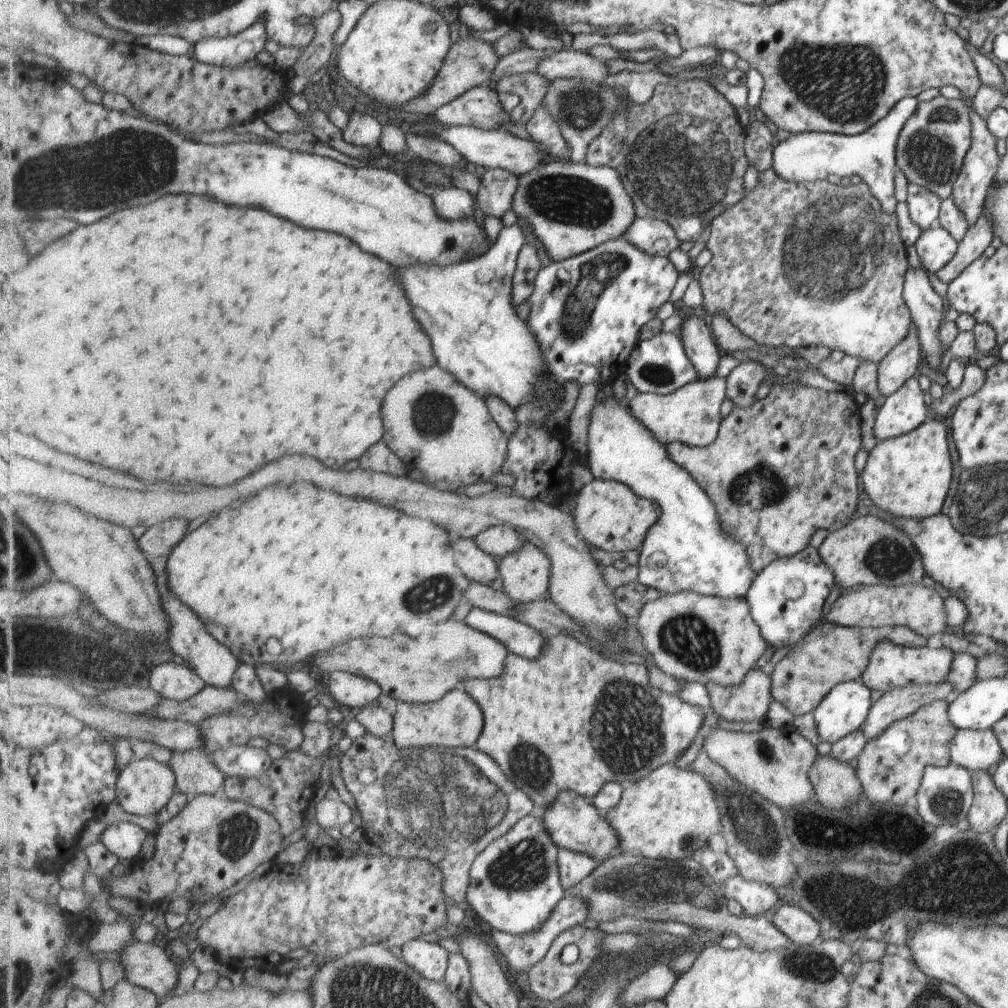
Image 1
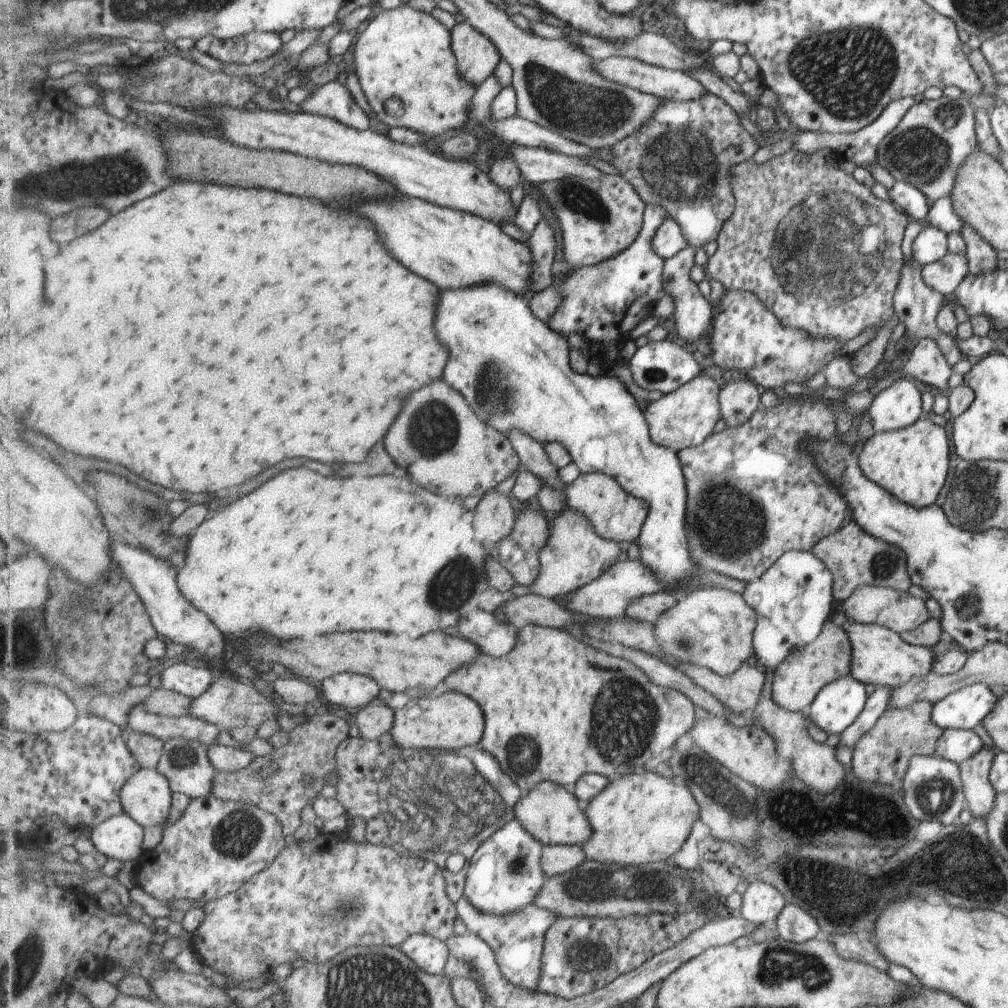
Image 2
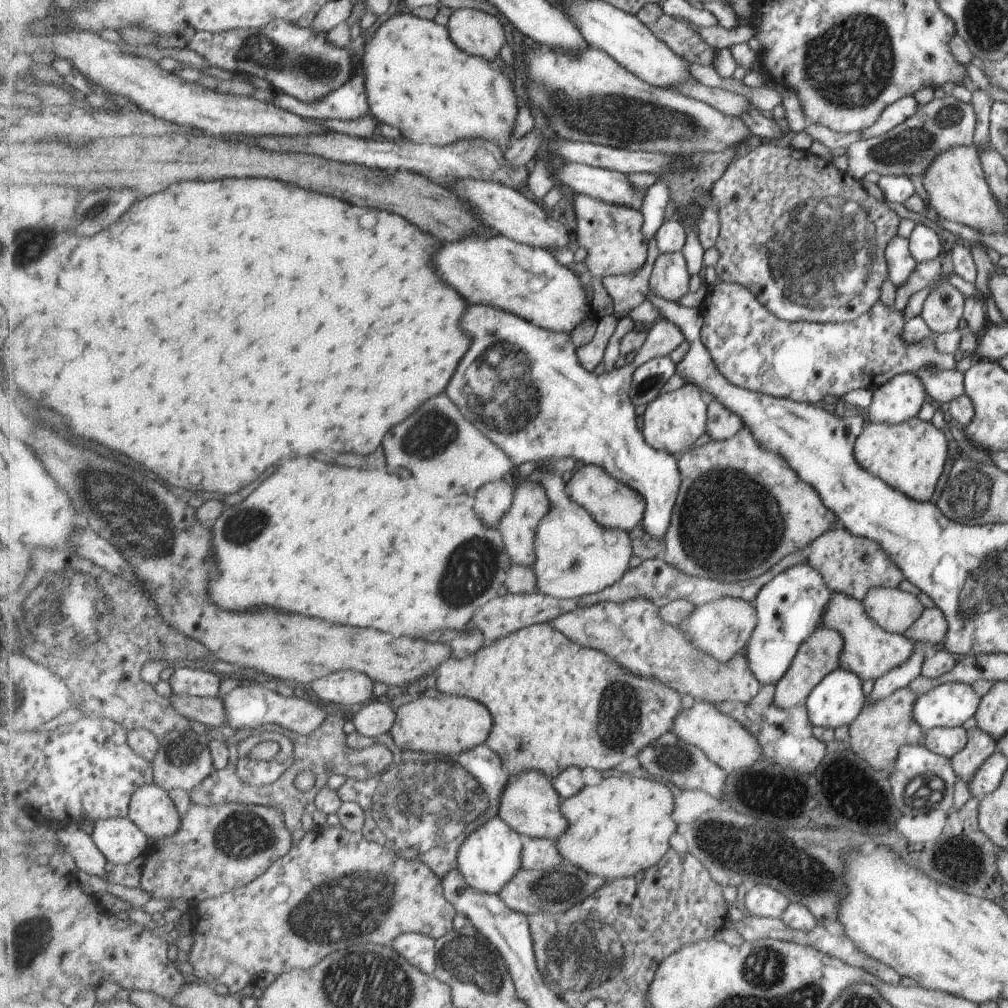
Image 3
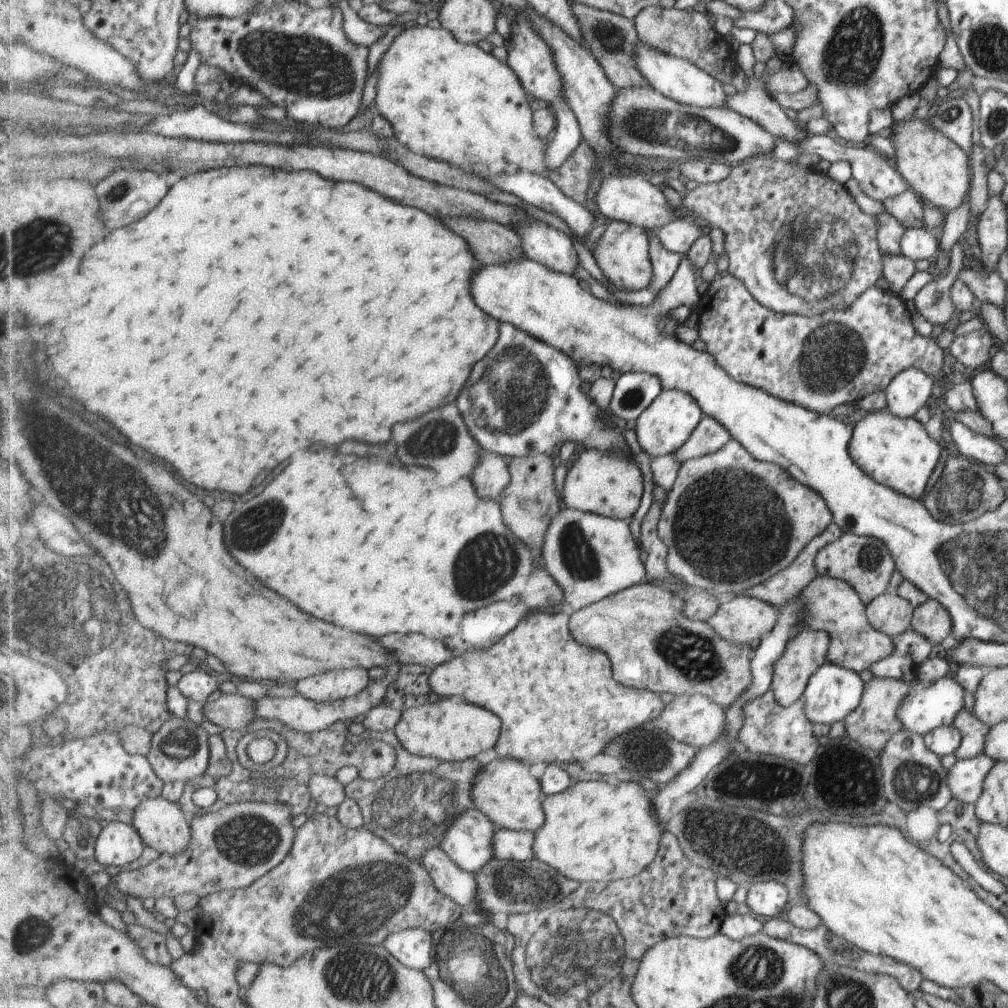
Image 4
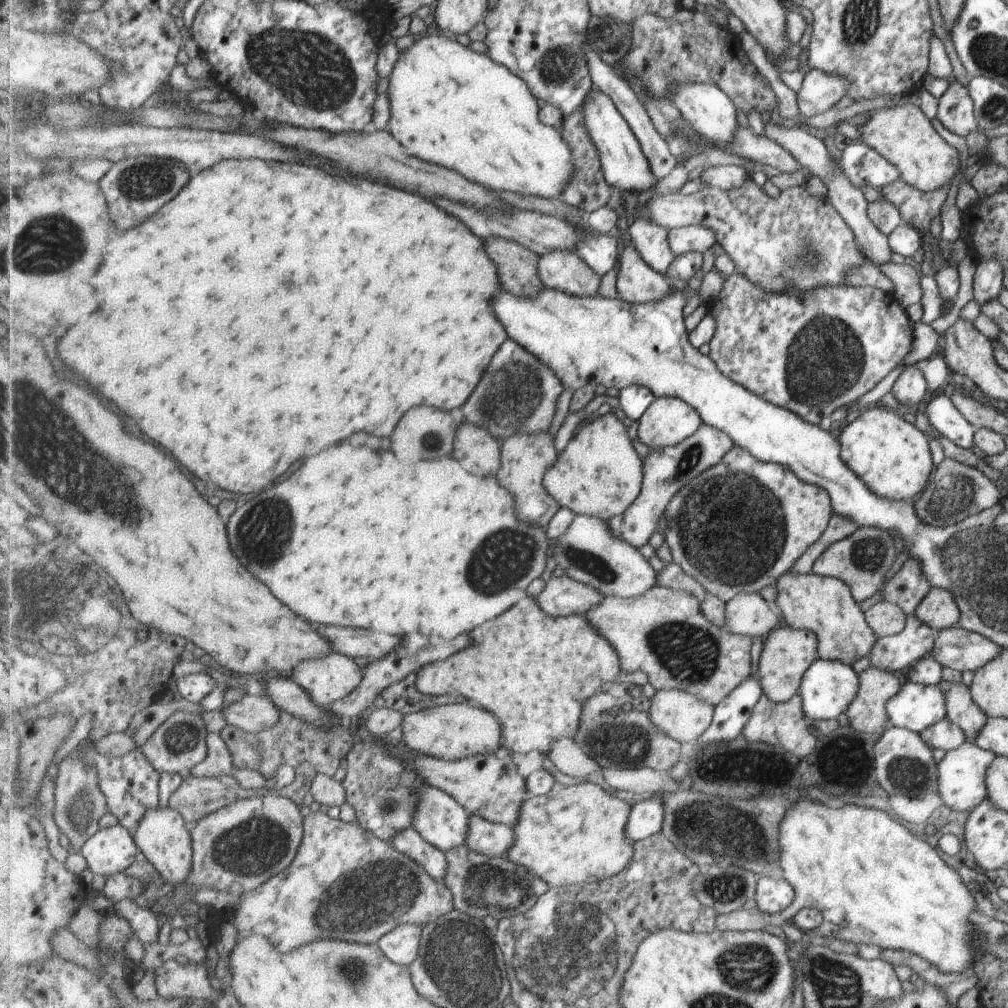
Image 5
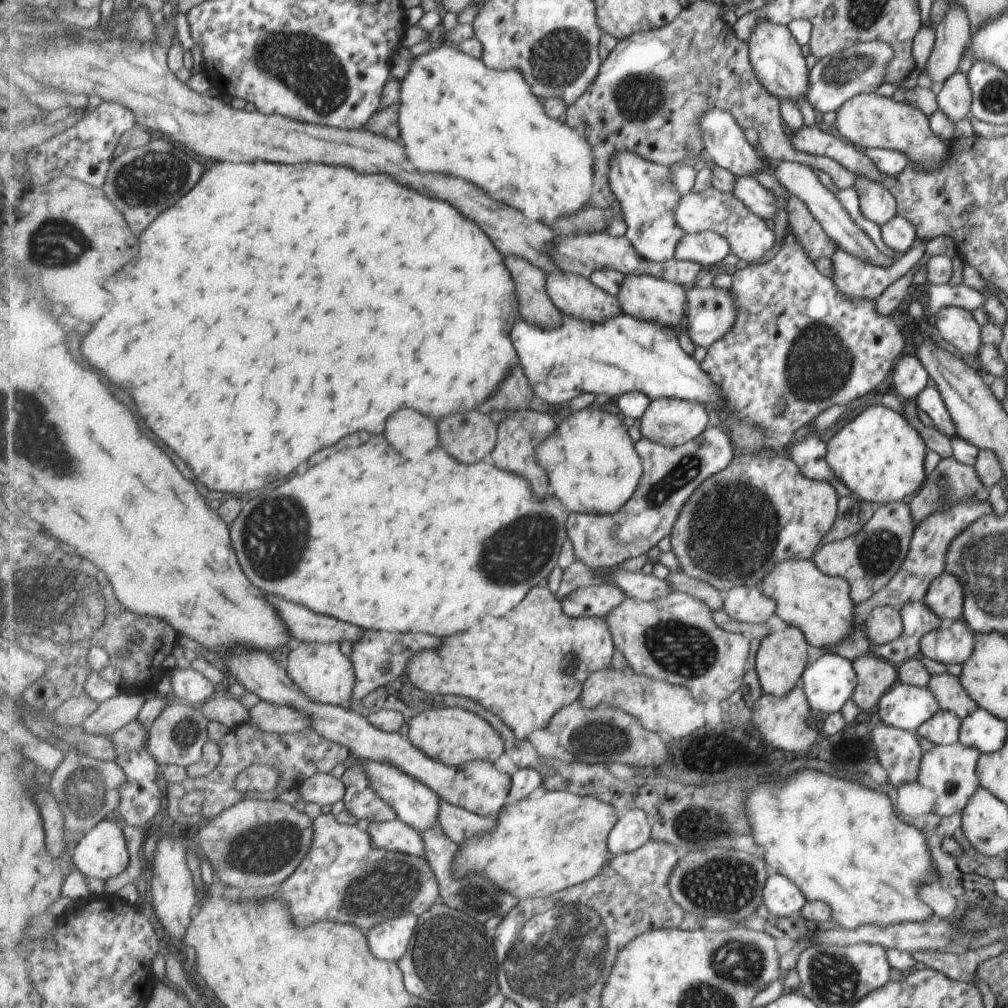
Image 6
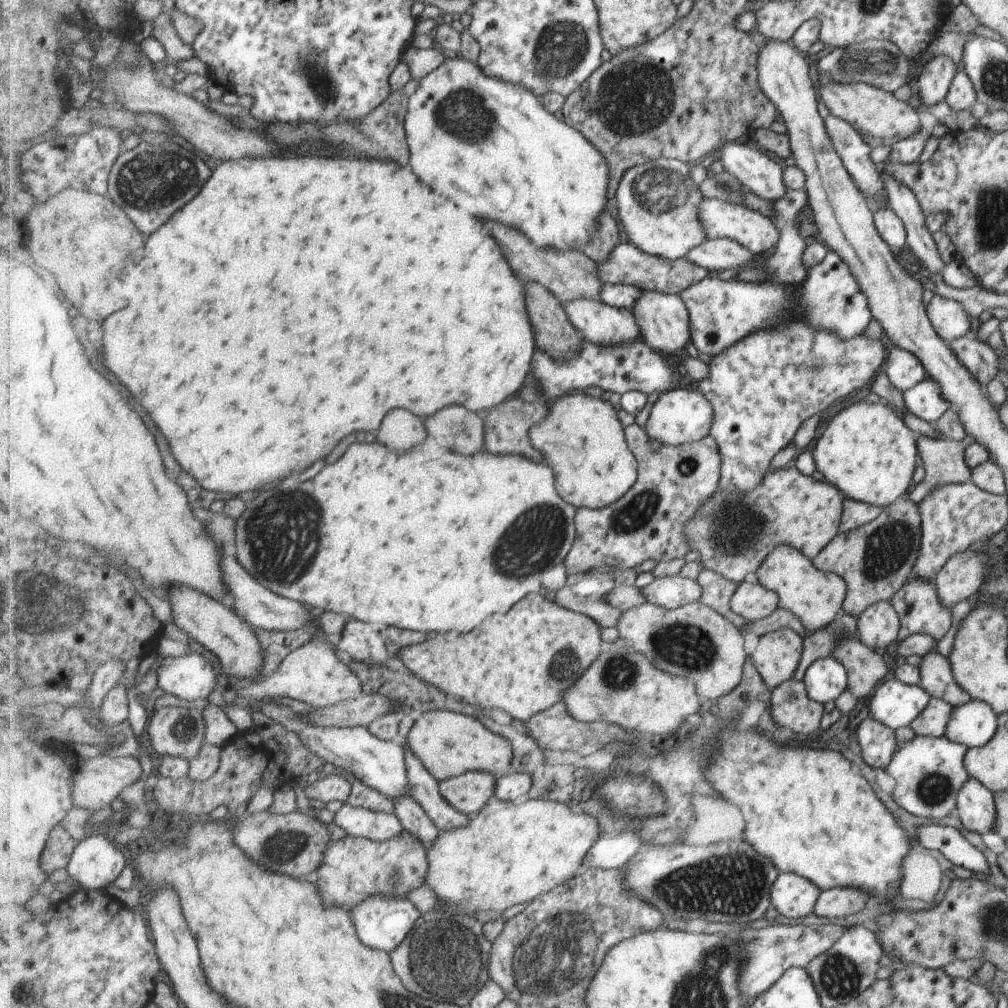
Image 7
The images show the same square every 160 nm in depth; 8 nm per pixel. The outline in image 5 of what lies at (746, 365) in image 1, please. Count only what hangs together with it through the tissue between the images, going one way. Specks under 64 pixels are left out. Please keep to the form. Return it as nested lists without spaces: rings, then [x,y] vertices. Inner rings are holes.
[[[702,422],[691,436],[680,443],[660,449],[649,449],[644,460],[644,484],[641,494],[623,515],[608,520],[611,532],[636,549],[649,544],[651,536],[659,526],[661,516],[668,510],[672,496],[690,480],[696,479],[703,471],[719,463],[732,445],[732,439],[726,433]]]

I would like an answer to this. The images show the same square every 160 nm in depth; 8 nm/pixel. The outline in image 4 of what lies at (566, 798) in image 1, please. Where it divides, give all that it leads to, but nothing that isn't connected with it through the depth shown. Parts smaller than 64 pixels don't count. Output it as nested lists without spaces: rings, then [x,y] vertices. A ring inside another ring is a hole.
[[[497,756],[490,762],[482,765],[483,770],[479,771],[474,778],[472,784],[473,804],[475,808],[485,813],[497,826],[504,829],[513,829],[516,831],[529,831],[534,833],[539,831],[545,823],[547,823],[547,816],[543,808],[545,794],[541,781],[531,772],[529,772],[529,764],[523,761],[510,758],[501,758]]]

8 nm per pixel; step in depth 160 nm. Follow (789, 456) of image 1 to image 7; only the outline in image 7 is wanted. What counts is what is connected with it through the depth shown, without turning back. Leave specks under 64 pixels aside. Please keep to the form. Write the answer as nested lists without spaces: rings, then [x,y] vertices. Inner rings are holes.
[[[789,463],[780,469],[770,470],[760,486],[751,492],[719,491],[717,488],[684,526],[684,535],[688,544],[692,545],[690,551],[699,552],[699,563],[703,568],[739,584],[744,582],[747,575],[757,571],[767,554],[782,544],[796,548],[811,560],[835,538],[841,515],[841,496],[835,486],[831,486],[827,481],[814,480]]]

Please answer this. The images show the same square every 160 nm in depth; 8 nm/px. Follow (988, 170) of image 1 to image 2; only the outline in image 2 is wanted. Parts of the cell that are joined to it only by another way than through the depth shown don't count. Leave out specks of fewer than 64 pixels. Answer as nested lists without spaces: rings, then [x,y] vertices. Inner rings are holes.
[[[962,222],[961,238],[966,246],[968,274],[990,273],[1000,257],[967,223]]]

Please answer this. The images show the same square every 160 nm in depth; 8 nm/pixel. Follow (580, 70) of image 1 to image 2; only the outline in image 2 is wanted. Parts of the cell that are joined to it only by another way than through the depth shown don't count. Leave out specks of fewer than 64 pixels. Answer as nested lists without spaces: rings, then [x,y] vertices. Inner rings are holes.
[[[612,56],[606,59],[596,60],[594,67],[609,80],[624,84],[644,93],[654,94],[662,99],[692,101],[693,99],[700,99],[708,92],[700,82],[697,82],[697,80],[683,71],[658,67],[631,57]]]

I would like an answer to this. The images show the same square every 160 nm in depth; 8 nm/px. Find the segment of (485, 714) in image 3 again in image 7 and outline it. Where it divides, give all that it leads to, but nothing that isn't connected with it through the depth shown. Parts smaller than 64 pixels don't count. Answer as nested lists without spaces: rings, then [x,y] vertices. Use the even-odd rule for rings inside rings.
[[[437,707],[415,716],[415,723],[407,735],[408,745],[422,760],[425,768],[439,781],[461,776],[469,771],[494,774],[513,766],[514,746],[502,734],[493,732],[479,718]]]

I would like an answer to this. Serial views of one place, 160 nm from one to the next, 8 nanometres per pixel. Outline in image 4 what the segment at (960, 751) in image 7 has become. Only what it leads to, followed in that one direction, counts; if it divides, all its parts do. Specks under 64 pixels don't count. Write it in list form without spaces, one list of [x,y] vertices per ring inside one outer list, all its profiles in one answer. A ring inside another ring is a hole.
[[[984,754],[972,759],[956,759],[946,770],[946,784],[951,798],[961,804],[975,804],[983,792],[983,784],[995,761]]]

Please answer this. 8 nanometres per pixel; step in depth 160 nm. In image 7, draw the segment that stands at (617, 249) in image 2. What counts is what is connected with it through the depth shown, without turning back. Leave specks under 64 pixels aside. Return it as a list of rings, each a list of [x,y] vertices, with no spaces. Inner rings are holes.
[[[645,291],[637,301],[633,312],[640,324],[644,340],[649,346],[661,354],[667,354],[671,359],[677,359],[685,354],[685,346],[691,340],[688,311],[679,294]]]

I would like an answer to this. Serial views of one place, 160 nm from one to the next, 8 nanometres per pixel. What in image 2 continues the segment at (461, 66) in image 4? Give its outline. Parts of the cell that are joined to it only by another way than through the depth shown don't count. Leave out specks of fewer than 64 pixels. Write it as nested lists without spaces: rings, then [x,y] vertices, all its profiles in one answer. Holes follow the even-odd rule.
[[[401,4],[395,9],[378,10],[378,15],[356,40],[353,66],[360,86],[376,118],[387,128],[407,127],[423,138],[443,136],[449,130],[463,128],[469,124],[470,106],[479,86],[475,86],[460,75],[458,58],[452,47],[452,31],[430,13],[413,10]]]

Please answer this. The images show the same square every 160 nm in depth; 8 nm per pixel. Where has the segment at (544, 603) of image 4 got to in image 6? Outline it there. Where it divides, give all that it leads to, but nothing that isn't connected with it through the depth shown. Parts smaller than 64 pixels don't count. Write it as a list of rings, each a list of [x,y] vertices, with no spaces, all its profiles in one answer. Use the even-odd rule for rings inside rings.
[[[609,583],[576,590],[561,602],[569,616],[607,618],[627,598],[622,588]]]

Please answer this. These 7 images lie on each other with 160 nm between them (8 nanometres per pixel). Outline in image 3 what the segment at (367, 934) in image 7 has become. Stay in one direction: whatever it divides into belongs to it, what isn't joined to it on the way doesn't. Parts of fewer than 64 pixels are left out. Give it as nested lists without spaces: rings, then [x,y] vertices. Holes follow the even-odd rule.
[[[408,932],[399,935],[393,948],[423,973],[433,976],[439,966],[440,942],[422,933]]]

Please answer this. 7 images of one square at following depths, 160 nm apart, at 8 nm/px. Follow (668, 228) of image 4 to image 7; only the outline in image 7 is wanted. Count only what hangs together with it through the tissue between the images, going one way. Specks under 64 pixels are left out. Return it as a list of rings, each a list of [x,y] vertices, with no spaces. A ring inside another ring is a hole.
[[[707,239],[703,241],[699,246],[693,247],[687,255],[684,256],[685,259],[692,261],[693,264],[701,265],[703,268],[709,270],[710,275],[718,274],[728,268],[740,267],[745,268],[749,264],[755,264],[752,262],[754,254],[749,252],[744,246],[741,246],[737,241],[732,241],[731,239]]]

